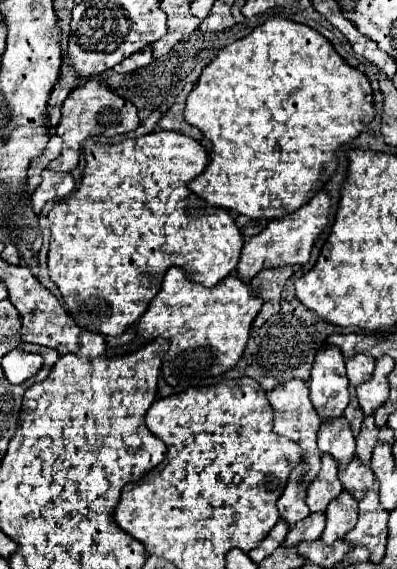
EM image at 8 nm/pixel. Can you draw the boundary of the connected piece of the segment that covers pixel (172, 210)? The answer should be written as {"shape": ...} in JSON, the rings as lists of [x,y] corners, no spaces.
{"shape":[[[160,130],[160,132],[150,132],[150,134],[134,138],[134,140],[122,140],[118,144],[86,142],[84,144],[84,158],[86,158],[86,168],[84,168],[82,182],[78,184],[78,188],[68,198],[64,198],[62,202],[56,202],[54,208],[48,214],[50,230],[52,230],[50,252],[48,252],[48,274],[50,274],[50,280],[58,286],[60,294],[62,294],[66,306],[68,306],[68,312],[76,320],[78,326],[82,326],[86,330],[92,330],[92,332],[100,332],[100,334],[120,336],[128,326],[138,322],[138,318],[146,312],[148,304],[158,294],[162,278],[164,278],[164,274],[166,274],[166,270],[170,266],[184,268],[186,276],[192,282],[198,282],[202,286],[216,286],[224,276],[228,276],[228,274],[232,274],[236,270],[236,264],[240,260],[240,252],[242,252],[244,240],[242,240],[242,234],[240,234],[234,218],[224,208],[216,208],[216,206],[208,204],[206,200],[202,200],[200,196],[196,196],[188,188],[188,182],[192,178],[196,178],[200,172],[204,172],[204,168],[208,166],[208,150],[198,140],[194,140],[190,136],[184,136],[180,132]]]}

